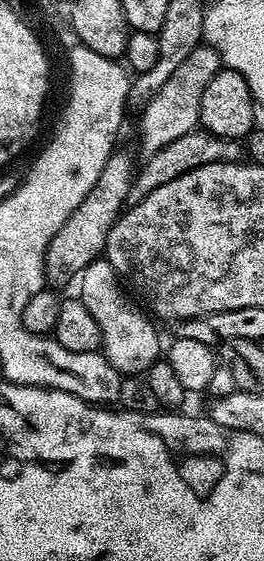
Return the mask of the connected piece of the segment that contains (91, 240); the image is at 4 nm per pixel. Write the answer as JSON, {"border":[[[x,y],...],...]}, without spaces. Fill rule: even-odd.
{"border":[[[120,152],[112,153],[102,170],[101,178],[94,184],[89,196],[58,230],[54,240],[50,240],[44,257],[44,277],[53,287],[60,288],[63,282],[68,282],[71,278],[72,281],[79,279],[88,265],[104,254],[108,233],[116,223],[118,215],[125,209],[133,181],[131,156]]]}

